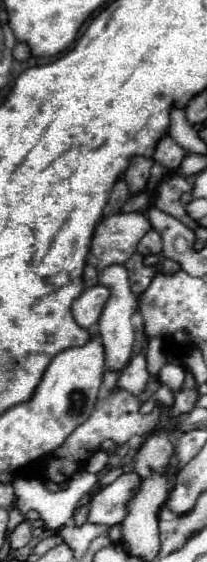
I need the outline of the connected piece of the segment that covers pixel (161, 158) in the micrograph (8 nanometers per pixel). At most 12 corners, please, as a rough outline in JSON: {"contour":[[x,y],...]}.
{"contour":[[169,135],[155,149],[153,159],[167,171],[177,171],[187,157]]}

